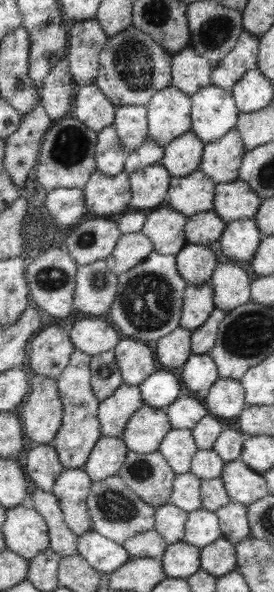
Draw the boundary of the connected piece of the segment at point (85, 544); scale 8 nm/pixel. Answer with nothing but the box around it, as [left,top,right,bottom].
[78,529,130,574]

